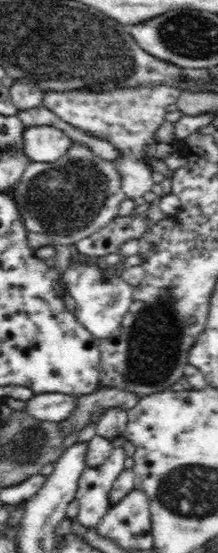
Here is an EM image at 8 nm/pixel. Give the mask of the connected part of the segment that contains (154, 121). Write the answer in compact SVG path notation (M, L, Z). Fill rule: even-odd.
M166 85L116 86L112 90L107 90L106 93L102 93L102 90L98 92L78 88L78 90L66 90L60 94L46 94L43 97L43 106L44 109L54 112L64 122L83 130L85 133L87 132L93 137L110 142L119 150L118 158L115 158L114 161L116 168L118 168L118 175L122 179L122 190L125 198L136 200L140 196L143 197L146 192L150 192L155 184L151 176L152 168L145 164L144 159L142 159L147 156L144 150L146 150L146 146L154 144L154 134L165 121L166 107L172 104L176 105L180 94L180 89Z

